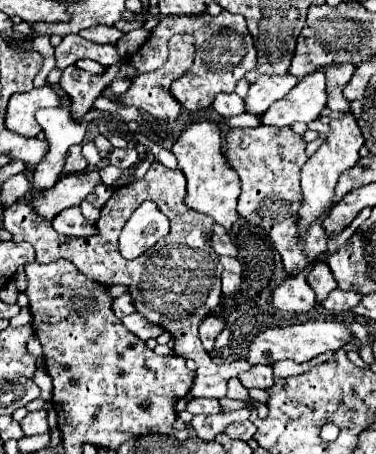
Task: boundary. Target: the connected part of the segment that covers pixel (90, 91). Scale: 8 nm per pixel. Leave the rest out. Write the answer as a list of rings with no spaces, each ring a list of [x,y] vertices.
[[[120,62],[114,66],[108,66],[102,76],[88,74],[76,66],[68,66],[60,78],[60,88],[66,92],[66,96],[74,102],[70,102],[70,112],[74,120],[84,118],[84,114],[92,108],[94,100],[102,94],[102,90],[114,80],[114,78],[132,78],[134,68],[128,62]]]

